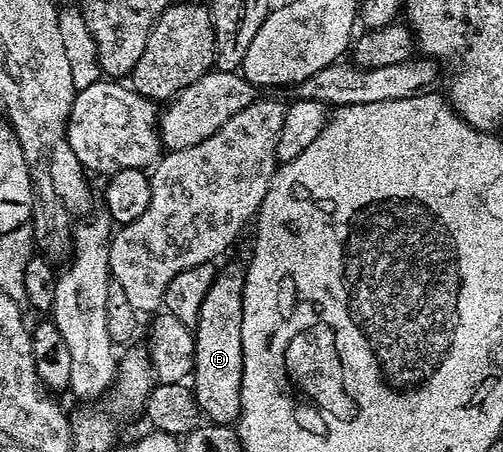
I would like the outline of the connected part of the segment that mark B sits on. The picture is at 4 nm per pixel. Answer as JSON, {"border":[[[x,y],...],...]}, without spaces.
{"border":[[[229,264],[214,275],[194,325],[195,358],[191,373],[193,397],[202,415],[215,424],[232,425],[240,419],[243,374],[243,290],[245,268]]]}

